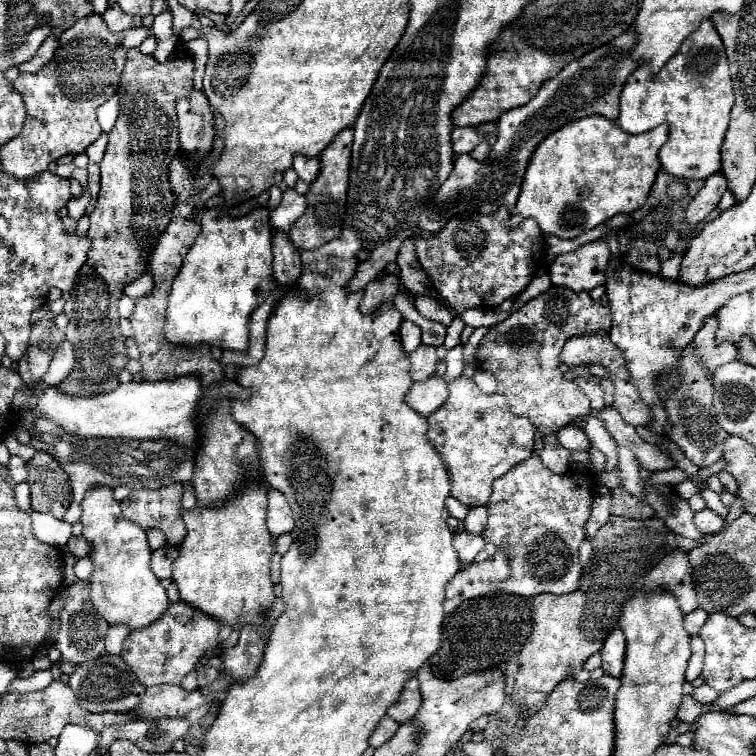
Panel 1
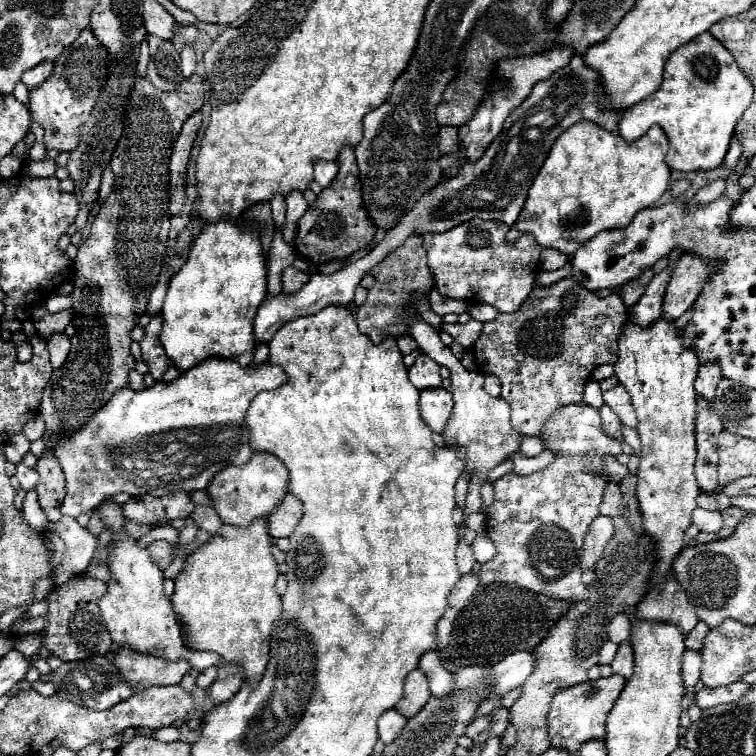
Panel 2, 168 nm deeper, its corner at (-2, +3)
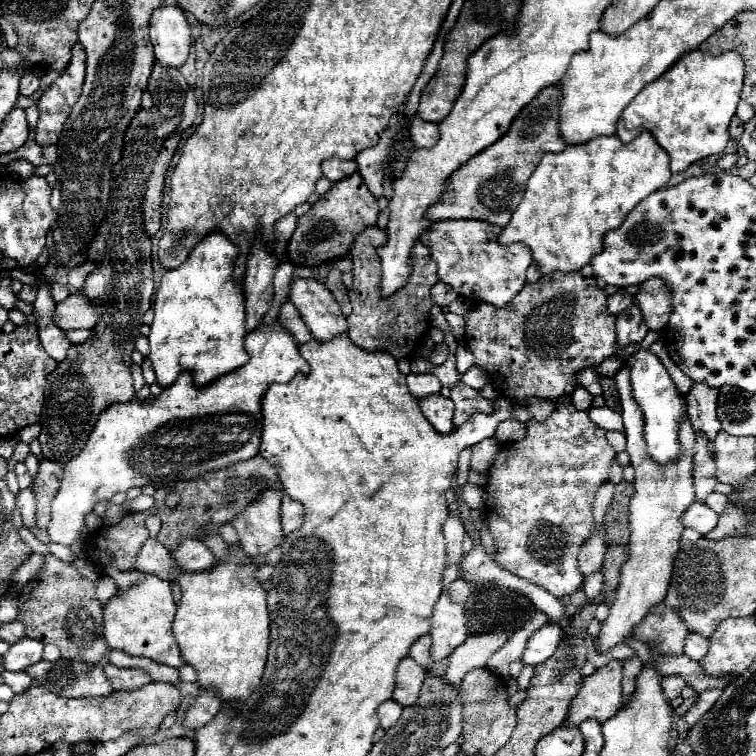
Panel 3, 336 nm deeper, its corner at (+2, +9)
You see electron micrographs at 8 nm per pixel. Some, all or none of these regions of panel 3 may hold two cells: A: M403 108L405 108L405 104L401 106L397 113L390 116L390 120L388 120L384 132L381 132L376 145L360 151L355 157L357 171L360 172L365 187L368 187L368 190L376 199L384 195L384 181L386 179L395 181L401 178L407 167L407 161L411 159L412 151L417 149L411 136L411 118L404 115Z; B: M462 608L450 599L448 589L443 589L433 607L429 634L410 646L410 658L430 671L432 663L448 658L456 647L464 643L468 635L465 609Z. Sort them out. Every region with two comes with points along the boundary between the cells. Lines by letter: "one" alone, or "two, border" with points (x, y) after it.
A: one
B: two, border (429, 633), (430, 648), (432, 662)

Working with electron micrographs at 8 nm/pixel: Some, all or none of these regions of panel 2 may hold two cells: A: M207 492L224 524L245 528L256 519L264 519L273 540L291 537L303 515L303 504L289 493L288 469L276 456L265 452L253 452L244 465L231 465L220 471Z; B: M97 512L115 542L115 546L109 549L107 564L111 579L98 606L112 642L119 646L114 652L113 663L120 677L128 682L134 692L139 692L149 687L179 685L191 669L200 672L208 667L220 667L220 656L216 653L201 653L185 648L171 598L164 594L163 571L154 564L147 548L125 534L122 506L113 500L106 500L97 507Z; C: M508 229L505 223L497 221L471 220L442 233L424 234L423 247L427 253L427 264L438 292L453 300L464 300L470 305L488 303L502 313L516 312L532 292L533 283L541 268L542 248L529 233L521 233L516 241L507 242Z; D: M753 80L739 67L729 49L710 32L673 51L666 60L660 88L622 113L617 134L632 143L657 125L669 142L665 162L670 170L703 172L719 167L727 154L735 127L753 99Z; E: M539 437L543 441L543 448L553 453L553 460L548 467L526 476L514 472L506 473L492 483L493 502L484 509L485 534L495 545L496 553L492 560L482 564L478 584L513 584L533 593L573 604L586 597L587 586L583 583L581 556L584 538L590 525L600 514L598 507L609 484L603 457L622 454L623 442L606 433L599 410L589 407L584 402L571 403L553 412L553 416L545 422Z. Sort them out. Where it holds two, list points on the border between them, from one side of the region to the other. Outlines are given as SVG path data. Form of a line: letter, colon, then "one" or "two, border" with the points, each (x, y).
A: two, border (288, 493), (281, 499), (279, 505), (266, 521)
B: two, border (119, 647), (125, 645), (136, 652), (162, 656), (167, 660), (183, 658), (191, 668)
C: one
D: one
E: one

